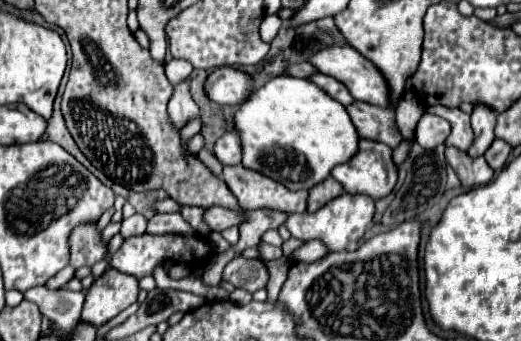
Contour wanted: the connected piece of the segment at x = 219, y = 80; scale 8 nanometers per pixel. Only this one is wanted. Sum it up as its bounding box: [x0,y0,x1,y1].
[204,67,252,105]

